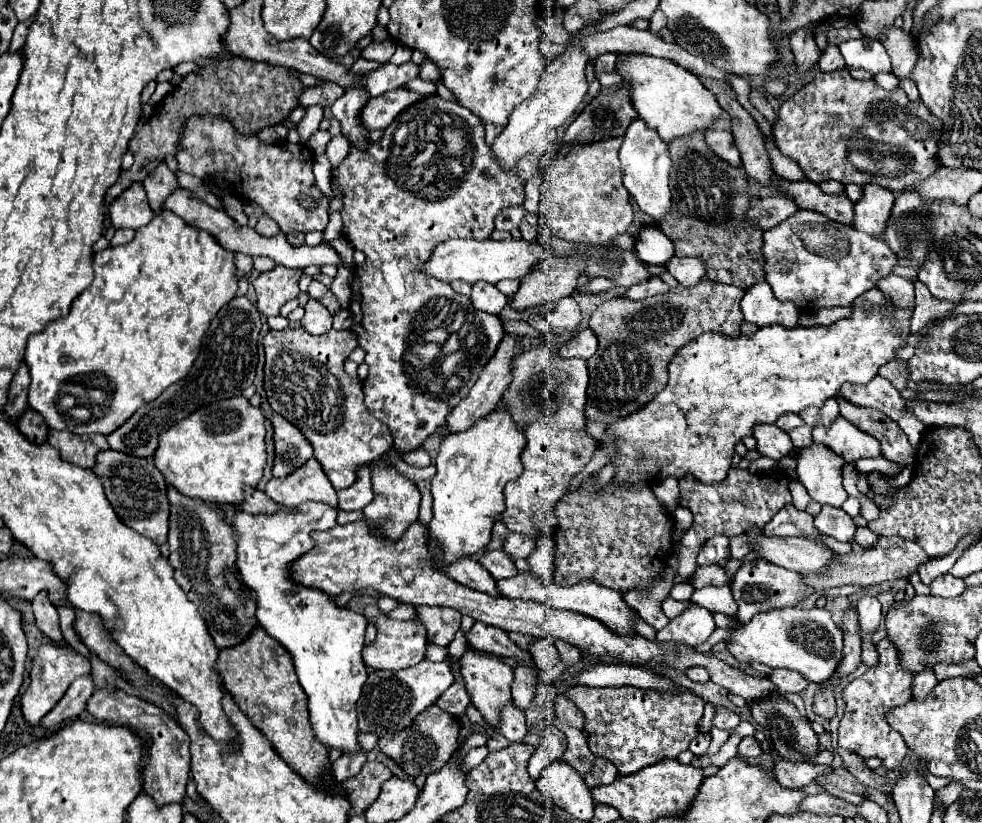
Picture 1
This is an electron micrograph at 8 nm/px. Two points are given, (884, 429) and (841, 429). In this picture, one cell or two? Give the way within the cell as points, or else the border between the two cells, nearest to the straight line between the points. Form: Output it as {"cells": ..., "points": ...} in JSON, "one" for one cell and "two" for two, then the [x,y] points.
{"cells":"two","points":[[841,415],[848,422],[852,422],[856,428],[873,436],[880,442],[881,457]]}

